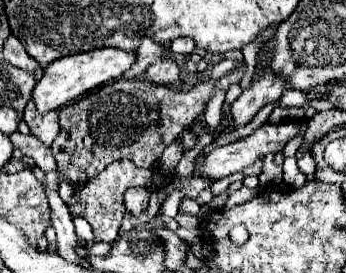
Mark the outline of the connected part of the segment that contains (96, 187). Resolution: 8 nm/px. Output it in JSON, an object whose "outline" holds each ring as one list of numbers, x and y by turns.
{"outline":[[118,161,118,163,110,163,110,167,106,167,106,171,98,173,94,179,90,179,82,191,76,191,74,197,70,197,68,205,72,215,82,215,88,219,88,223,92,225,96,237,100,241,114,241,118,237,118,229,126,211,124,205,124,193,130,187,146,187,154,177,154,169,144,169,144,167,136,167,130,161]]}

